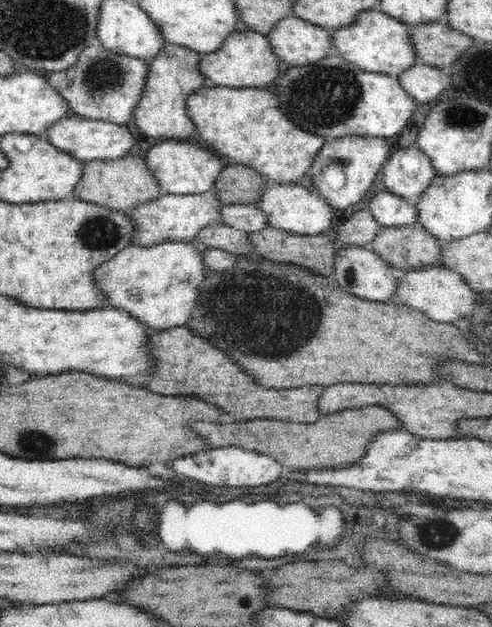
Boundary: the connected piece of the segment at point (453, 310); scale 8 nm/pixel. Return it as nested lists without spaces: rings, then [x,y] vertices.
[[[433,264],[401,273],[393,295],[399,303],[426,313],[433,321],[453,324],[453,321],[461,319],[465,313],[473,311],[474,293],[474,289],[469,287],[459,272]]]

